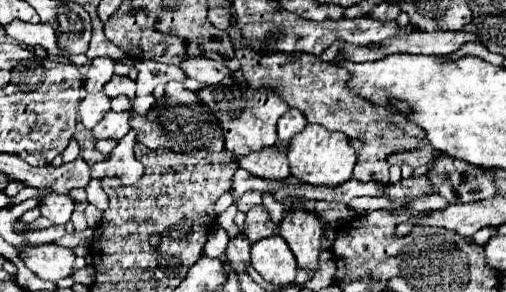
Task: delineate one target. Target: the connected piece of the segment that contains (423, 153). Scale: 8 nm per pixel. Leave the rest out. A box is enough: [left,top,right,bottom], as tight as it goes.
[387,144,439,168]

